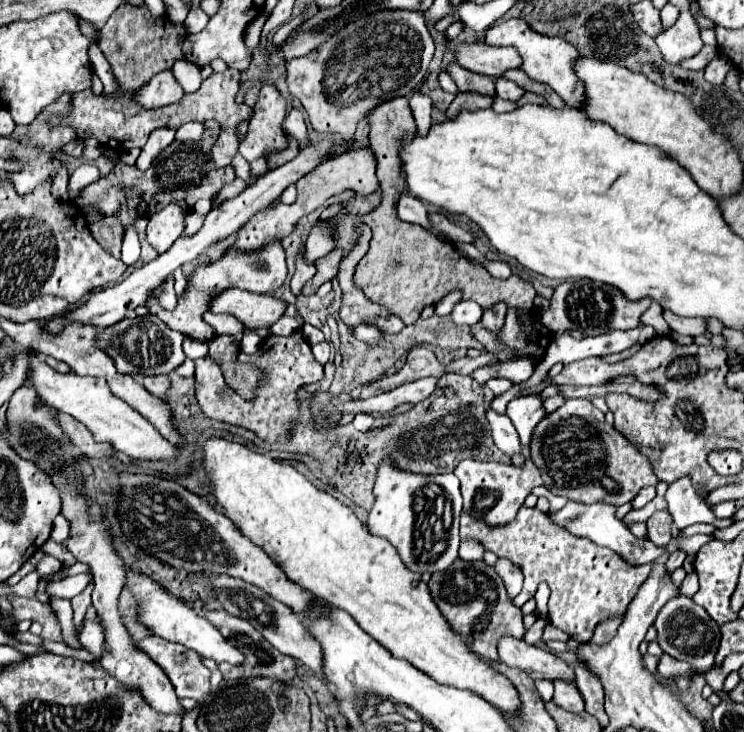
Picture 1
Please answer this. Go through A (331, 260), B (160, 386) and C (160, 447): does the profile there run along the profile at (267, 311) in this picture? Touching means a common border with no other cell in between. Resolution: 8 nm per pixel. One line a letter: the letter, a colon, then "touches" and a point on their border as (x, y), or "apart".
A: apart
B: apart
C: apart

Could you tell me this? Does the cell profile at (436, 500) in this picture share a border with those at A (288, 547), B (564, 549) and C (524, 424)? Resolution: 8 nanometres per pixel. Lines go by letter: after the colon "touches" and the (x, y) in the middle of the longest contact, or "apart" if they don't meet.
A: touches (393, 548)
B: touches (459, 525)
C: apart

